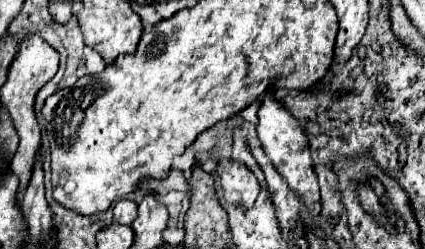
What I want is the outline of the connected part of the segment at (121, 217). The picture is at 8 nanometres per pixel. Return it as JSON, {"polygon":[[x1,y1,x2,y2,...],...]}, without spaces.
{"polygon":[[120,200,114,206,114,222,118,224,132,224,138,216,138,204,132,200]]}

